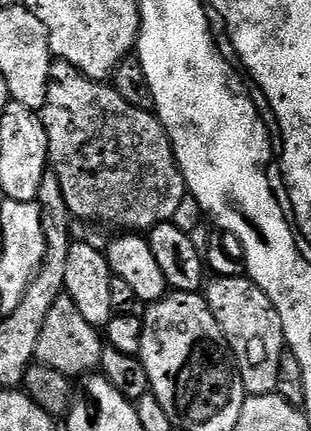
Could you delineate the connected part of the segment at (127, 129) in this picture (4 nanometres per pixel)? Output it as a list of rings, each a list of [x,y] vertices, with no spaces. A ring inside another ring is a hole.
[[[56,60],[48,75],[48,102],[42,109],[42,119],[48,135],[50,170],[58,178],[58,186],[62,186],[62,198],[66,198],[68,211],[77,221],[79,221],[78,219],[97,220],[100,224],[113,224],[114,227],[120,228],[116,230],[151,230],[155,224],[167,224],[171,221],[174,210],[178,210],[182,198],[186,195],[186,185],[184,176],[180,173],[172,144],[168,141],[166,130],[160,125],[160,119],[149,109],[130,106],[126,102],[126,98],[122,98],[122,94],[116,92],[115,87],[104,82],[91,80],[90,77],[81,74],[74,66],[67,64],[65,60]]]

